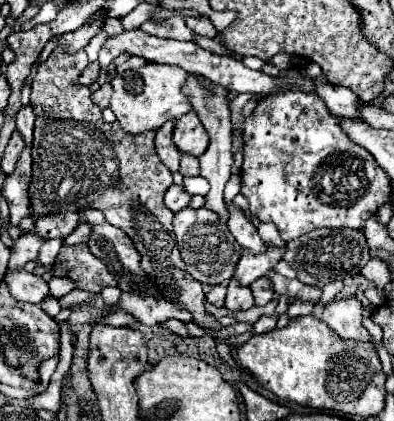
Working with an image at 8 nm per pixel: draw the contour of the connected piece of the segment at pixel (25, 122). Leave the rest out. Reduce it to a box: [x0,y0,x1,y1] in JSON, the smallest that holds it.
[17,106,33,148]

